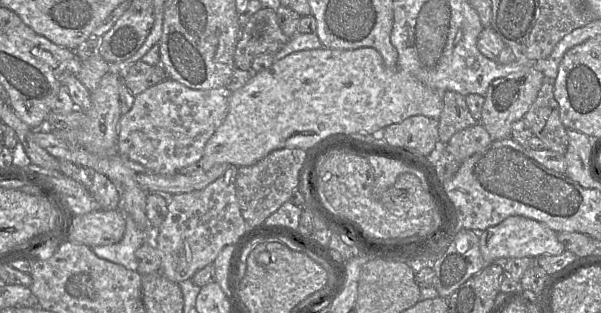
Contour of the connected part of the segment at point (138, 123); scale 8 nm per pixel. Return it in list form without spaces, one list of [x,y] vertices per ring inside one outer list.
[[[166,78],[161,83],[158,83],[139,95],[136,95],[134,98],[134,103],[132,108],[126,113],[122,114],[119,120],[119,134],[117,142],[117,151],[128,157],[129,159],[138,162],[145,167],[151,169],[152,171],[159,174],[174,174],[176,171],[179,171],[182,168],[196,164],[203,156],[204,148],[207,141],[211,138],[214,132],[225,120],[228,110],[229,110],[229,94],[232,92],[227,92],[226,90],[195,90],[191,89],[177,81]]]

